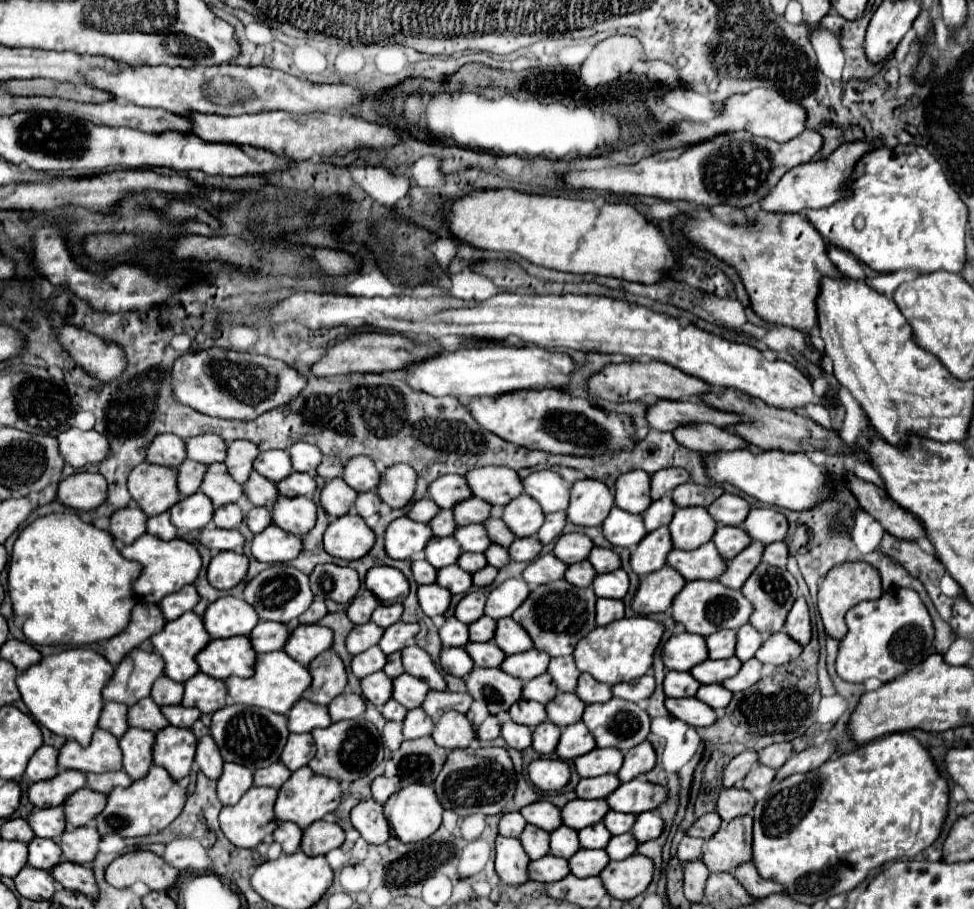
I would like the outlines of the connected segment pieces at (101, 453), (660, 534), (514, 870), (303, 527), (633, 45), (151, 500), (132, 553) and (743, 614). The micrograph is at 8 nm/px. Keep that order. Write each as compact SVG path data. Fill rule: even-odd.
M69 428L61 432L57 440L59 440L59 452L63 460L73 468L101 462L109 452L107 438L95 430L83 432L79 428Z
M661 526L649 532L631 550L631 556L629 556L631 570L639 576L645 576L645 574L651 574L653 570L663 568L669 550L671 550L671 536L667 536L667 526Z
M497 836L495 840L495 872L505 884L527 882L529 858L523 852L519 838Z
M279 496L271 506L273 524L295 536L305 536L315 524L317 508L309 498Z
M611 36L599 42L587 60L581 64L577 78L595 88L599 84L611 82L621 74L627 74L635 62L643 58L643 50L637 38L633 36Z
M149 462L131 470L127 488L131 498L147 516L167 512L173 504L177 504L177 500L181 500L179 492L175 492L175 470L153 466Z
M143 534L133 544L123 546L121 556L125 556L127 560L137 560L143 566L139 578L133 582L135 594L143 602L159 602L169 592L177 592L185 584L191 584L201 570L201 556L197 548L181 538L165 542L151 534Z
M693 580L683 586L683 590L673 598L671 604L671 616L675 622L683 624L687 632L709 636L711 632L717 632L721 628L741 628L747 624L751 616L751 604L743 598L739 590L725 588L717 580Z

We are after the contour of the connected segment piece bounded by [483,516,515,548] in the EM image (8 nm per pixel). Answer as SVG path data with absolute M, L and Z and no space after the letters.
M491 516L491 518L487 518L487 520L483 522L483 526L485 526L491 542L501 544L501 546L505 546L505 548L507 548L507 544L511 544L511 540L515 538L515 536L511 536L511 532L507 532L507 528L505 528L505 524L503 524L501 518Z

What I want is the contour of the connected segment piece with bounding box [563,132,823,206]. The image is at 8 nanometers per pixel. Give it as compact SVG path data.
M729 132L729 134L719 134L711 140L705 140L703 144L675 150L675 152L663 152L663 156L649 156L639 160L633 166L605 166L589 172L567 172L563 174L563 182L573 188L573 190L607 190L615 194L637 194L637 196L657 196L663 200L689 200L695 204L729 204L729 206L751 206L763 194L767 194L779 178L795 168L797 164L809 162L815 152L821 148L821 136L817 132L803 132L795 140L789 142L773 142L773 140L759 140L751 136L749 132Z

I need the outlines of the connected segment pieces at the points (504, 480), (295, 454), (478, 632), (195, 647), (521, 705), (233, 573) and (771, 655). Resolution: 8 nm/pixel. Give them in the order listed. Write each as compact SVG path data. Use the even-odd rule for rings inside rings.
M503 466L473 468L465 474L465 480L471 494L479 496L491 506L505 506L523 492L517 472Z
M297 442L287 452L291 456L291 466L297 472L311 472L311 470L315 470L319 460L323 458L319 448L315 448L313 444L307 444L307 442Z
M481 616L479 620L475 620L469 626L469 640L471 642L487 642L487 640L491 640L493 632L495 632L495 620L489 616Z
M185 612L183 616L167 622L161 632L151 636L155 652L165 662L165 676L175 682L185 682L199 672L195 656L209 640L211 638L195 612Z
M517 700L509 708L509 716L511 716L513 722L525 724L525 726L531 726L531 728L535 728L537 724L547 720L547 712L543 712L543 704L529 702L529 700Z
M231 550L219 552L211 558L211 562L207 566L207 580L213 588L229 590L245 578L247 564L249 564L249 560L245 554L237 554Z
M779 632L779 634L771 634L763 646L757 650L755 658L761 662L761 664L787 664L791 660L795 660L799 656L803 648L799 644L795 644L785 632Z

